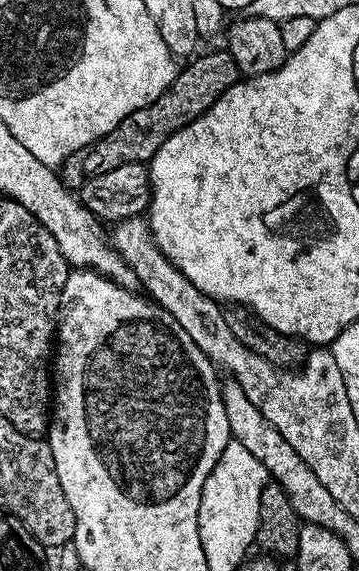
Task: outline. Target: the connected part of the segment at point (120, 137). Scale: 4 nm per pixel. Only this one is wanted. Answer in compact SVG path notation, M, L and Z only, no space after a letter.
M228 50L209 51L206 55L200 55L190 58L185 63L186 67L184 64L178 70L173 86L166 89L155 101L151 101L151 105L123 117L123 121L119 121L119 125L115 125L111 133L71 153L71 157L67 157L67 161L59 168L59 176L65 186L79 189L84 183L91 181L91 177L99 177L99 173L119 169L119 165L148 164L149 160L155 157L155 153L159 153L163 141L171 137L171 133L195 121L195 117L211 109L211 105L215 105L215 101L219 101L219 97L223 97L223 93L227 93L231 85L238 83L239 72Z

